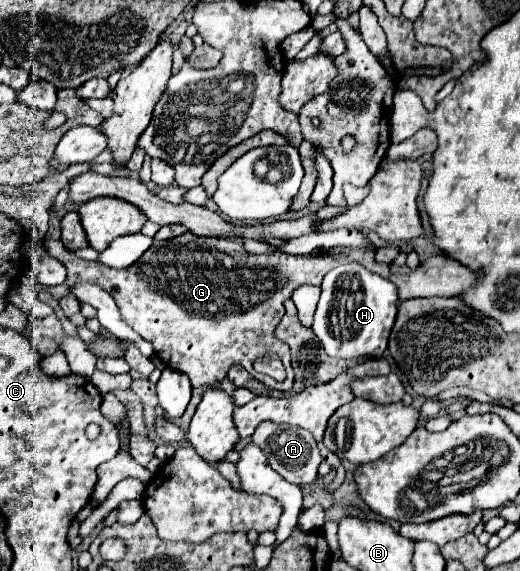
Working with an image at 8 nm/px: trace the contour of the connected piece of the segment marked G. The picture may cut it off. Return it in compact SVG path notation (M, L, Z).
M185 232L185 234L181 234L177 238L171 238L171 240L165 240L165 242L153 242L151 248L133 266L129 266L125 270L113 270L113 268L107 268L99 262L79 260L73 252L69 252L61 244L61 240L47 240L47 252L53 258L57 258L61 264L65 264L65 268L67 268L67 284L95 282L97 286L107 290L113 296L113 300L117 302L123 320L139 336L143 336L145 340L149 340L153 344L157 356L161 358L161 362L165 366L187 374L191 378L193 386L215 386L217 382L221 382L227 376L227 372L233 364L239 364L251 376L255 376L259 382L263 382L267 388L281 390L281 392L291 390L291 386L293 386L290 349L278 349L286 370L285 382L275 382L269 376L257 374L253 370L253 362L265 350L271 350L271 346L275 346L277 340L273 338L273 330L275 330L279 318L285 314L283 304L285 304L287 298L291 298L293 290L303 286L303 284L321 284L325 272L329 272L333 268L333 264L337 264L337 262L341 262L341 264L361 262L371 272L391 280L399 290L399 300L427 298L427 296L459 296L467 288L471 288L475 284L475 280L479 278L469 268L461 266L459 262L455 264L455 260L451 260L447 256L439 256L439 254L437 256L427 256L409 274L393 274L393 272L389 272L389 268L385 264L375 262L374 252L371 257L368 248L372 249L370 246L365 249L345 248L343 246L343 248L333 248L331 252L321 252L319 250L319 252L311 252L311 254L305 254L305 256L287 256L287 254L253 256L243 248L241 242L233 242L233 240L227 240L227 238L215 238L215 236L213 238L203 238L203 236L195 236L193 232Z

